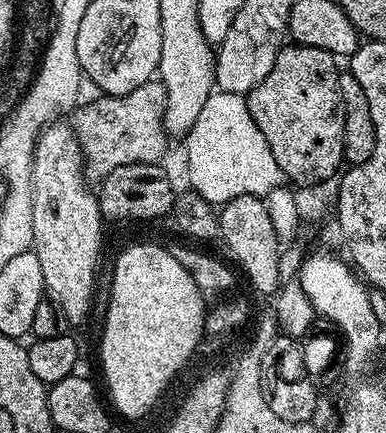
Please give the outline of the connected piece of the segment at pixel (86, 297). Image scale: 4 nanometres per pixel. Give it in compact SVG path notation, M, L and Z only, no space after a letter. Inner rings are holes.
M54 122L42 129L34 144L34 165L30 168L32 185L33 252L40 258L46 292L64 310L67 325L82 324L91 319L94 279L98 258L104 245L104 217L98 208L98 197L86 185L84 155L79 137L69 123Z

